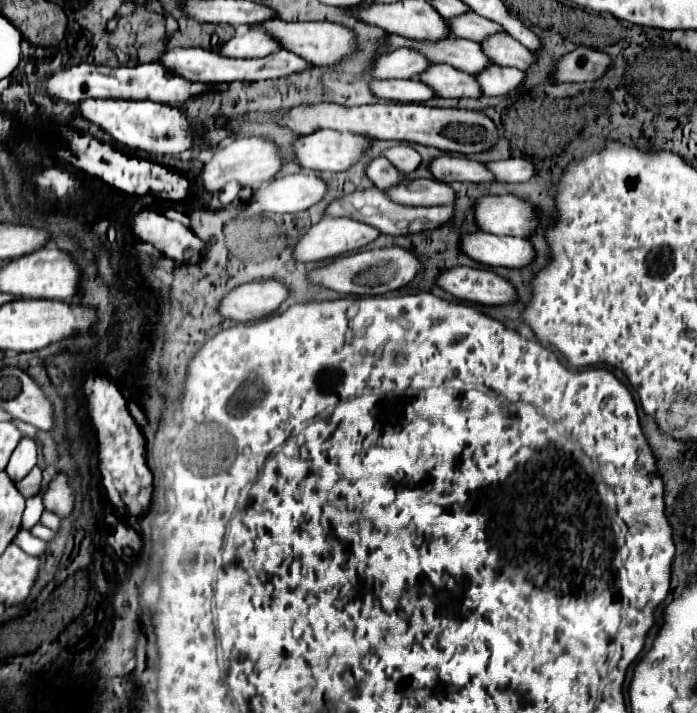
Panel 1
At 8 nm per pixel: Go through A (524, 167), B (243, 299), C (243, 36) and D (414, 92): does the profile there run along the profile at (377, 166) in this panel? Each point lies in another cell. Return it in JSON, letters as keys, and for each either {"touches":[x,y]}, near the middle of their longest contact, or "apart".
{"A":"apart","B":"apart","C":"apart","D":"apart"}

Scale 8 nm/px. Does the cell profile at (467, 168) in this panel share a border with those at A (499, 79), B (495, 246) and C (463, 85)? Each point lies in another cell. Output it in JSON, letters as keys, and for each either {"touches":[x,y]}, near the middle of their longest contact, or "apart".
{"A":"apart","B":"apart","C":"apart"}

